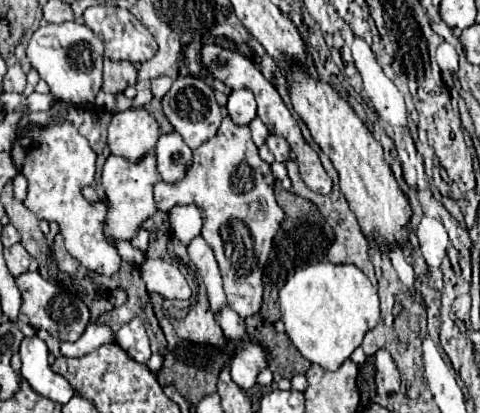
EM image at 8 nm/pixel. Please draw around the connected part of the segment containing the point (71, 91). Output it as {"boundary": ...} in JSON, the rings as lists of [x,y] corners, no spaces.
{"boundary":[[[62,22],[40,26],[26,46],[26,56],[58,100],[78,108],[94,106],[96,94],[102,88],[102,40],[86,24]]]}

